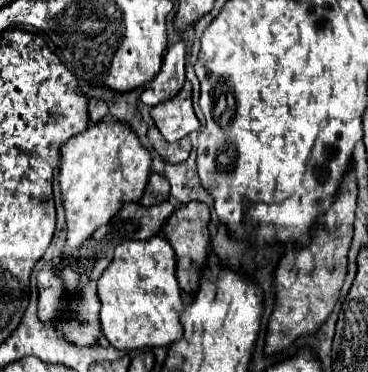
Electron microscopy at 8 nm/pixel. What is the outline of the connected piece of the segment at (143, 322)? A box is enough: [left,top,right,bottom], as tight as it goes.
[98,234,184,350]

